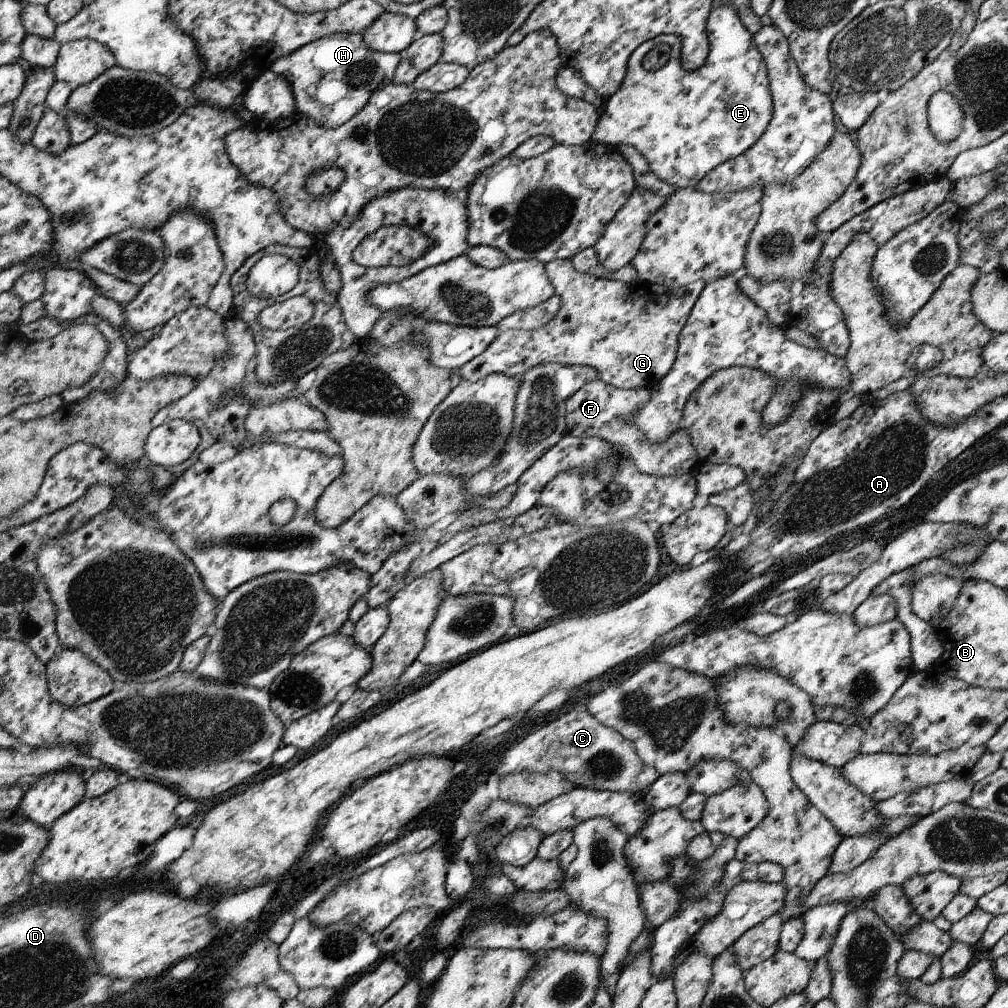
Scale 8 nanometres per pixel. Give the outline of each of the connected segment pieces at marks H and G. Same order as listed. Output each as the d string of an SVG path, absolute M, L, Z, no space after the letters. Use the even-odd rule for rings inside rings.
M364 33L342 34L322 37L311 42L302 49L280 58L271 66L271 70L278 76L284 77L294 91L297 110L313 118L324 128L334 128L350 120L356 113L368 104L375 90L384 88L393 82L395 68L400 64L403 56L401 53L383 53L372 50L365 41Z
M556 259L545 265L547 274L561 296L563 305L558 314L547 325L532 330L508 329L499 333L494 342L482 354L463 364L459 375L463 380L479 381L492 373L502 373L509 377L521 377L532 367L543 363L568 365L588 365L600 373L606 384L623 388L653 389L674 368L678 360L679 337L682 334L695 302L706 288L704 281L696 281L679 289L649 283L637 278L630 284L609 278L595 277L577 271L570 259Z

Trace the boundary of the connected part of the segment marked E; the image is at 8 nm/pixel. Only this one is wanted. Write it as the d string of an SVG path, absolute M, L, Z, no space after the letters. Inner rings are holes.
M719 7L715 10L711 10L708 18L706 19L706 35L708 36L708 48L709 53L707 60L704 64L696 70L689 71L684 68L684 62L681 62L681 50L682 50L682 39L675 34L659 34L652 38L652 40L646 40L642 42L628 58L626 64L626 74L620 84L618 91L614 93L607 100L607 107L605 111L600 115L599 122L597 123L597 128L595 134L593 135L592 141L596 143L608 143L609 145L614 145L616 147L620 146L622 143L625 145L633 146L638 149L640 154L644 155L644 158L649 162L650 170L662 181L674 188L687 189L695 188L704 177L707 176L711 170L716 169L720 165L724 165L733 158L739 156L739 154L746 153L751 146L754 146L759 138L763 136L767 130L769 122L773 118L774 110L774 99L771 97L771 90L769 87L770 81L768 80L767 68L763 64L763 56L759 51L759 47L756 46L754 35L743 25L743 21L739 18L739 15L734 10L734 7ZM666 42L671 48L671 57L667 64L656 71L644 72L642 68L642 61L646 54L650 52L658 43Z

